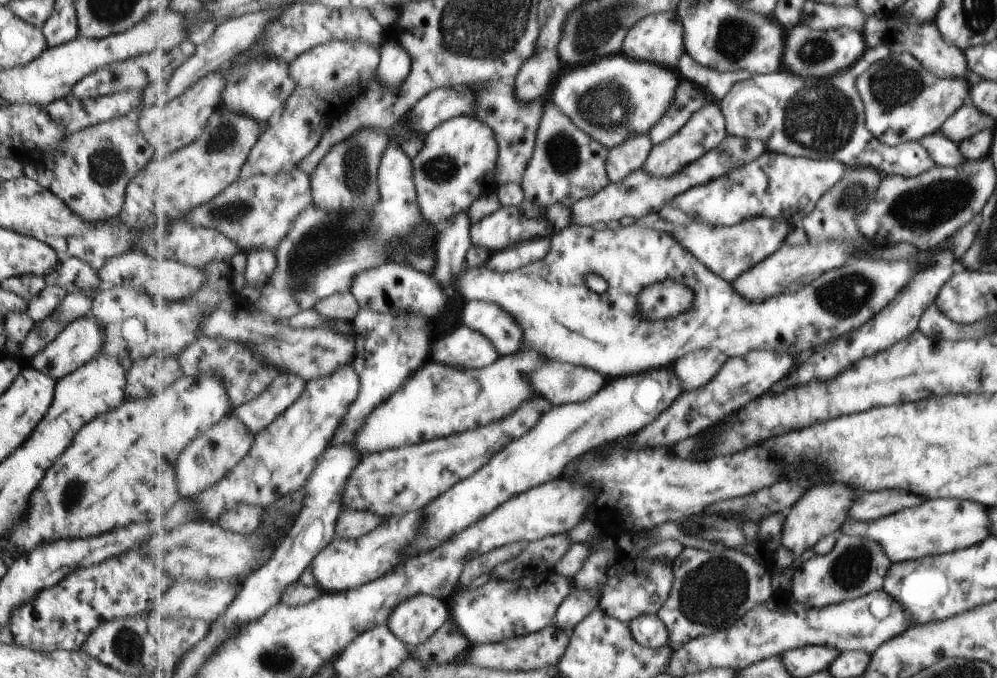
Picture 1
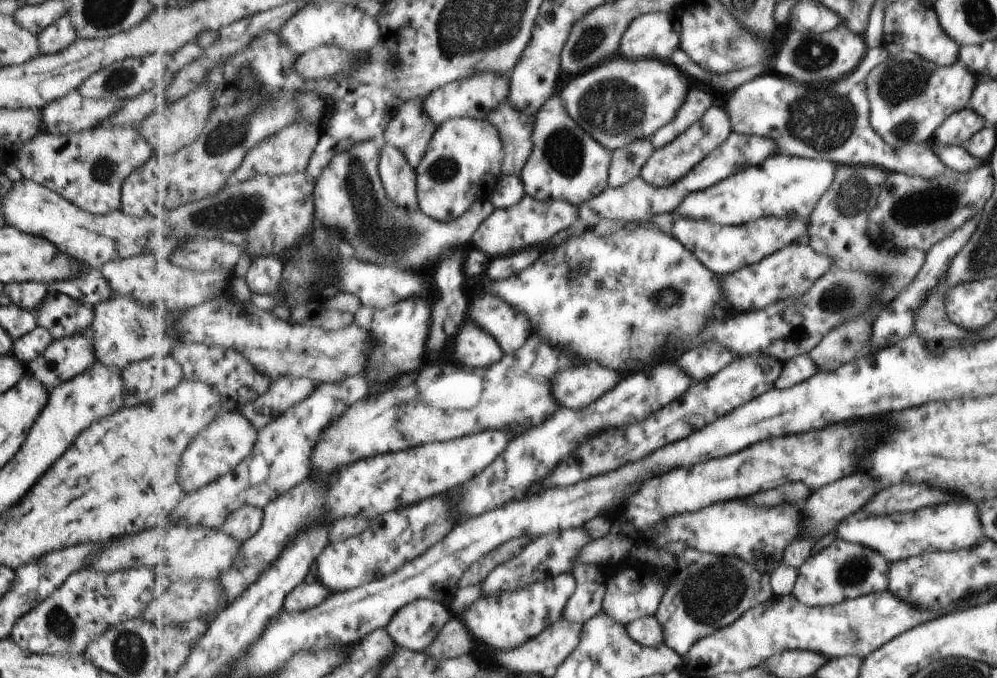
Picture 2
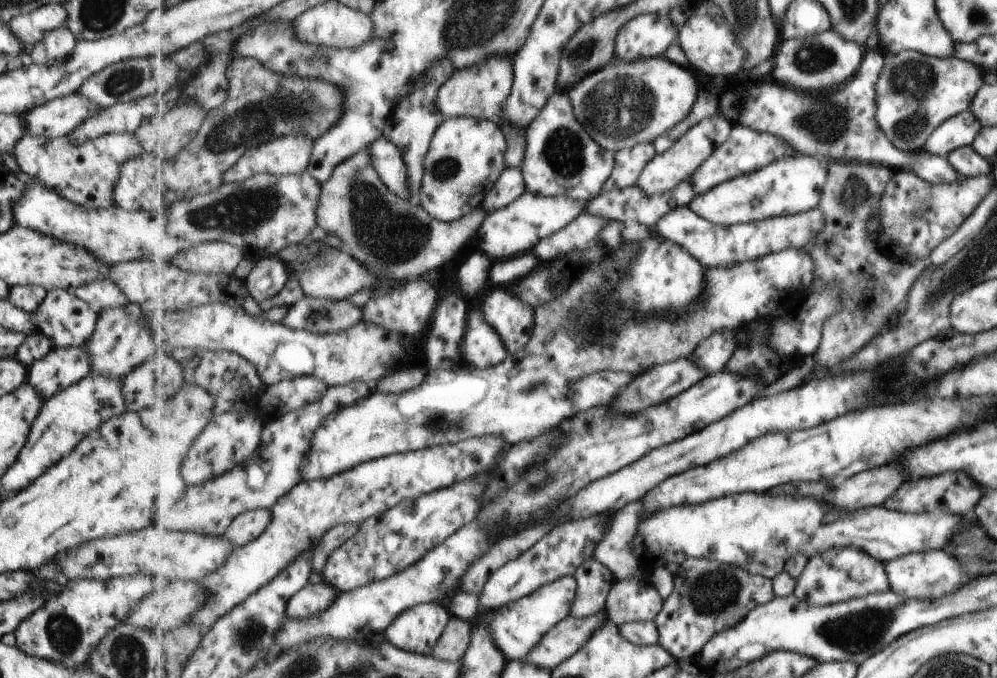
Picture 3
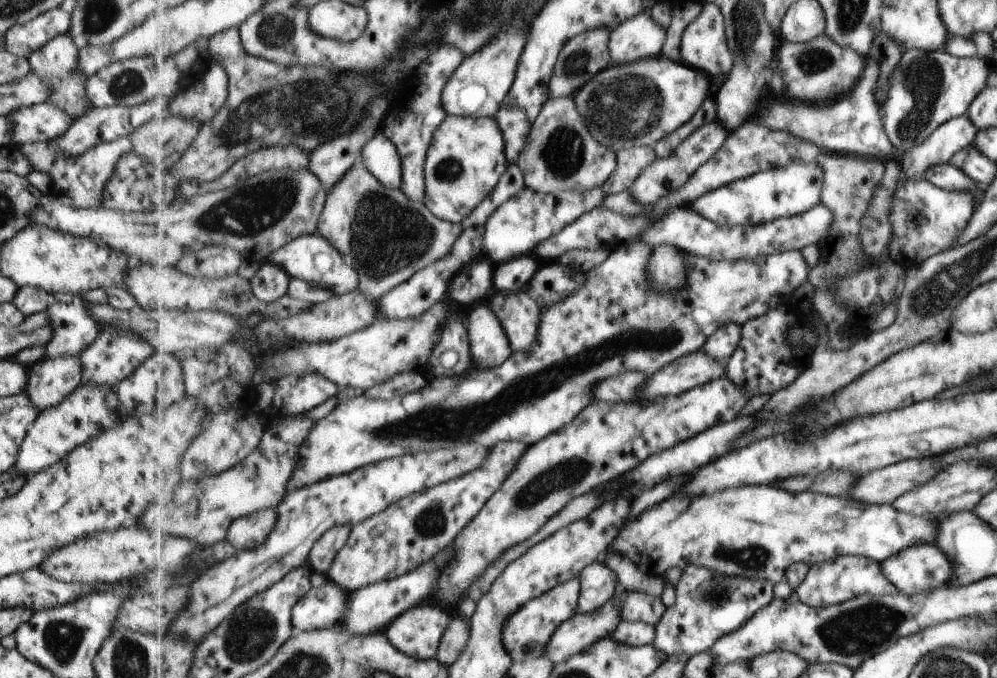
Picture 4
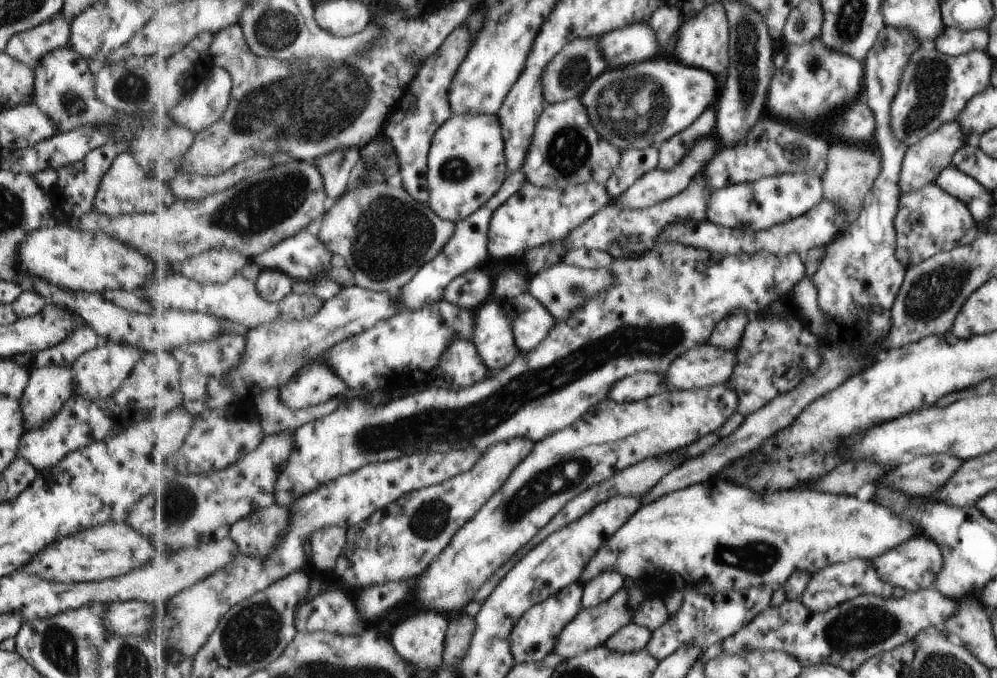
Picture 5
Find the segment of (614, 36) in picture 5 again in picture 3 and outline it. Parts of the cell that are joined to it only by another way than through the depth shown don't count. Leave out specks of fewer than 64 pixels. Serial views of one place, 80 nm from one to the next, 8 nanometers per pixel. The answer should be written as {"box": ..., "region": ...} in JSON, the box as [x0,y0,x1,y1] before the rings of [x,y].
{"box":[615,13,680,62],"region":[[[649,13],[641,14],[627,22],[615,44],[616,57],[618,60],[634,62],[640,59],[665,57],[667,50],[679,40],[680,31],[673,24],[669,14],[666,13]]]}

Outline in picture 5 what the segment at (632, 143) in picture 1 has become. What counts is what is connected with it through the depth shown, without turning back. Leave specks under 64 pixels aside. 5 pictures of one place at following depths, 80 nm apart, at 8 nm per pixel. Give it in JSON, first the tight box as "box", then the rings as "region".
{"box":[605,147,660,198],"region":[[[660,147],[622,151],[622,161],[619,163],[618,169],[605,184],[612,198],[620,197],[644,174],[657,169],[659,163]]]}

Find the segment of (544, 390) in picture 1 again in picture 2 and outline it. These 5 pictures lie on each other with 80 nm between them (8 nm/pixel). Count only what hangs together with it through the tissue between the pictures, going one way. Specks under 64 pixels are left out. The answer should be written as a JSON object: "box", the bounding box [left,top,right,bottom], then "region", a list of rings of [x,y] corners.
{"box":[554,364,621,410],"region":[[[599,364],[575,370],[567,368],[554,382],[554,397],[560,406],[581,410],[612,391],[619,382],[621,374],[617,370],[609,370]]]}

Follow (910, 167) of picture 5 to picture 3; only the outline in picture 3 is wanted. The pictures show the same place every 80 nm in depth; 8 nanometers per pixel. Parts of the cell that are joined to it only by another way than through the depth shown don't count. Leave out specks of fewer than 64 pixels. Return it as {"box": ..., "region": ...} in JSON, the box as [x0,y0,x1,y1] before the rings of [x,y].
{"box":[922,110,981,159],"region":[[[969,110],[959,112],[954,117],[947,118],[934,130],[922,150],[946,159],[951,150],[970,146],[981,128],[978,119]]]}

